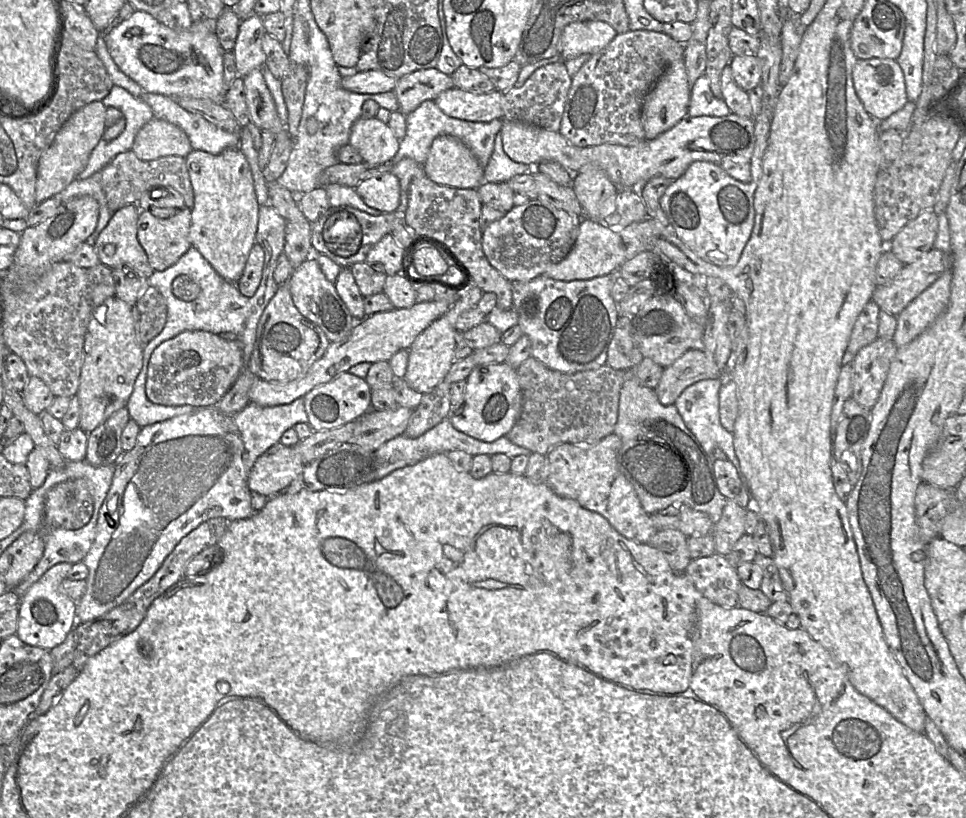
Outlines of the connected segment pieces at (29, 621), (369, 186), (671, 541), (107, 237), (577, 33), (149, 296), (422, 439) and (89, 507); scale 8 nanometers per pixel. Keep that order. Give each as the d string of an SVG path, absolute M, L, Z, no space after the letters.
M67 562L54 565L21 597L18 605L18 626L15 635L24 643L49 651L61 644L65 640L67 634L77 625L77 602L60 592L60 584L67 577L71 568L72 564Z
M391 172L368 178L355 190L366 205L382 213L393 213L400 204L400 182Z
M676 529L658 530L648 545L661 551L671 569L676 573L684 573L692 561L687 537Z
M134 204L115 211L94 247L100 262L110 269L130 267L148 279L154 269L137 238L138 216L139 210Z
M582 21L568 24L561 34L561 57L571 60L582 54L595 54L604 49L617 35L603 21Z
M148 285L133 306L133 316L141 345L145 346L163 330L166 323L167 305L162 294Z
M445 418L435 427L428 430L418 438L409 438L405 435L400 435L380 446L374 452L375 480L382 479L397 469L414 465L434 454L447 454L449 451L454 450L464 451L471 456L479 454L487 454L492 456L494 454L503 453L511 459L519 455L526 455L529 457L532 454L529 449L512 443L506 436L502 436L493 442L484 442L475 439L465 433L456 430L449 418Z
M80 478L68 479L46 493L44 524L47 528L78 530L93 514L93 498L87 483Z

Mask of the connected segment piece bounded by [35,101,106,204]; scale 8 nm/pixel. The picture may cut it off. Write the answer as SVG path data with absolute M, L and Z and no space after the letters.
M93 101L74 112L64 123L39 160L35 186L37 204L64 190L85 169L93 149L103 137L105 118L106 107L102 101Z

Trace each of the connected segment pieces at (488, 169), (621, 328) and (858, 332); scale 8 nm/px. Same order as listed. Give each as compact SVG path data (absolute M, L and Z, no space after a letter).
M499 131L496 134L494 150L484 169L484 183L506 182L516 175L525 174L532 171L534 166L514 162L504 152L502 145L502 134Z
M619 316L608 346L606 365L616 370L630 370L643 358L631 336L631 317Z
M869 301L858 316L847 351L857 354L863 347L878 338L880 308L874 301Z

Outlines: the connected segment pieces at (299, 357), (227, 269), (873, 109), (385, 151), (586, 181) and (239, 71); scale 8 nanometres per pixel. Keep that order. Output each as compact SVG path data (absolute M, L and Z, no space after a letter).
M288 283L279 288L265 308L257 326L248 370L268 382L288 383L304 376L326 352L330 341L322 329L305 318L294 305Z
M239 147L217 155L193 149L185 160L194 191L189 240L222 278L236 284L256 243L260 208L249 164Z
M858 59L852 71L856 94L865 110L877 121L883 121L908 102L903 71L893 59Z
M360 117L352 126L349 144L371 164L390 163L399 149L399 141L387 123L376 117Z
M581 169L574 174L573 190L582 207L584 217L603 222L604 218L616 210L617 187L606 173L600 169Z
M251 14L240 21L233 53L236 77L245 77L252 70L265 65L262 38L266 33L263 16Z

